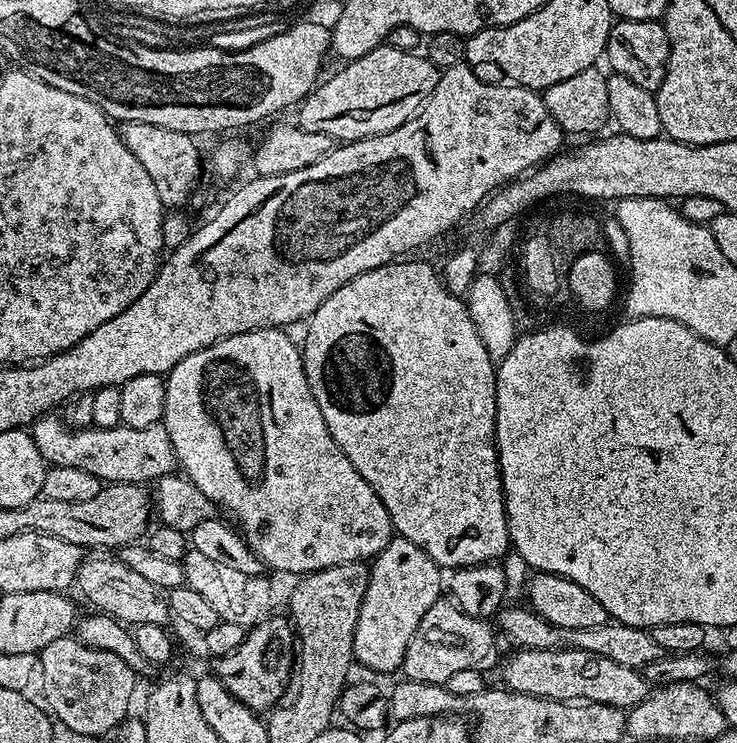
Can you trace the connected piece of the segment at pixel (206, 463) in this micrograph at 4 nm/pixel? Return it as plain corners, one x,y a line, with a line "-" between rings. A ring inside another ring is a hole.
256,328
253,332
228,336
216,344
210,345
209,348
203,348
182,358
182,362
178,362
178,366
174,366
166,373
164,381
166,406
162,423
164,429
170,434
176,463
182,469
183,475
188,477
188,481
194,486
198,486
198,490
202,490
202,494
206,494
206,498
210,498
216,503
217,509
229,508
240,519
239,531
242,533
244,541
254,550
261,565
268,567
269,564
276,572
307,574
355,560
371,561
379,556
386,545
392,543
394,539
392,519
386,506
382,506
382,498
378,498
378,494
366,482
366,478
362,478
362,474
358,474
358,470
354,470
350,458
346,458
346,454
342,454
338,442
334,442
334,438
322,418
322,410
318,410
318,402
310,390
310,382
304,373
301,345
297,341
295,344
284,332
287,331
280,328

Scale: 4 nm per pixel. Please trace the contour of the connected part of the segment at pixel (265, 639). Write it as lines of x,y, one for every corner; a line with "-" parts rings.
272,614
260,624
249,627
242,644
236,650
230,650
230,654
215,657
214,664
214,675
238,702
257,714
267,713
285,699
284,691
288,684
290,688
290,677
294,672
294,629
285,617
283,620
277,614

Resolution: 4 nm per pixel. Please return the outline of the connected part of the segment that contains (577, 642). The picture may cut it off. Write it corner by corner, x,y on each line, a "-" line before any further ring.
504,606
496,612
494,622
516,643
517,649
533,648
534,650
550,650
551,648
577,648
590,654
598,654
601,658
610,658
622,666
643,670
650,662
662,655
658,642
654,642
651,631
646,628
635,628
625,624
609,622
602,626
590,626
590,630
570,630
569,628
553,628
531,607
509,608

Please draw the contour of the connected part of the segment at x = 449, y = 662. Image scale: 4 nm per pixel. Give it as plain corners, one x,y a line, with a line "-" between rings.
441,598
426,610
410,646
406,646
406,658
402,669
409,680
443,684
457,670
480,668
483,660
492,652
492,628
487,619
480,619
460,611
459,605
451,599

